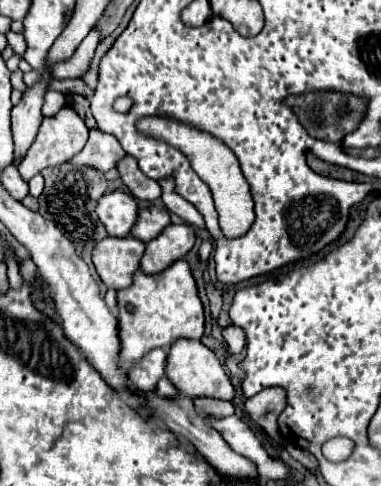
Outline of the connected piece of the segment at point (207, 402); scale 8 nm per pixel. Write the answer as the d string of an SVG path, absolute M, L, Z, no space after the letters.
M195 398L193 400L193 404L195 404L195 408L199 408L199 410L203 410L205 414L209 414L209 416L231 416L233 412L235 412L235 408L233 408L233 404L231 402L227 402L227 400L215 400L215 398Z

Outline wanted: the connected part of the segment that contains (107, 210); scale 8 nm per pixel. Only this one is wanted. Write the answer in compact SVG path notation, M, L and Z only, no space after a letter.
M121 190L107 192L95 208L109 236L127 236L137 218L137 200Z

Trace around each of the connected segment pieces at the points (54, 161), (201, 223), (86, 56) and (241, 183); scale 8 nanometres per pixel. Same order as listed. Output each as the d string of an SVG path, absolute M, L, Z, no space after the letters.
M71 106L61 108L53 118L43 118L43 124L39 128L39 134L37 134L33 146L29 148L27 156L23 158L23 162L18 167L21 178L25 182L29 182L43 168L67 162L71 156L75 156L77 152L81 152L81 148L85 146L85 140L87 140L87 126L85 126L83 118Z
M161 180L159 182L161 184L161 188L163 188L163 204L167 206L167 210L171 210L171 212L175 212L177 216L181 216L187 224L191 224L191 226L197 226L197 228L205 228L205 220L203 220L203 216L195 210L195 206L193 204L189 204L187 200L183 200L181 196L177 196L175 192L173 192L173 180Z
M93 30L87 34L87 38L79 44L79 50L71 56L71 62L57 62L51 66L51 76L53 80L65 80L65 78L81 78L89 72L93 52L99 44L99 32Z
M145 116L137 121L136 127L141 134L161 138L163 142L187 154L187 158L191 160L191 166L212 192L219 226L227 238L243 236L251 228L255 218L251 190L247 186L247 180L243 178L243 172L235 154L223 142L219 142L219 138L213 138L213 134L207 134L205 130L195 130L195 126L187 126L185 122L175 122L173 118L163 118L163 116Z

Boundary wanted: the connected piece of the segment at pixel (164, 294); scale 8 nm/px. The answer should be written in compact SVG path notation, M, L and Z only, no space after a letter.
M185 260L173 262L167 270L159 274L143 274L135 272L133 274L133 284L129 288L123 288L117 292L117 308L119 308L119 342L123 342L123 362L131 364L145 356L153 348L169 348L169 344L177 338L201 338L203 328L205 328L205 318L203 318L203 306L197 296L197 286L191 276L189 264Z

